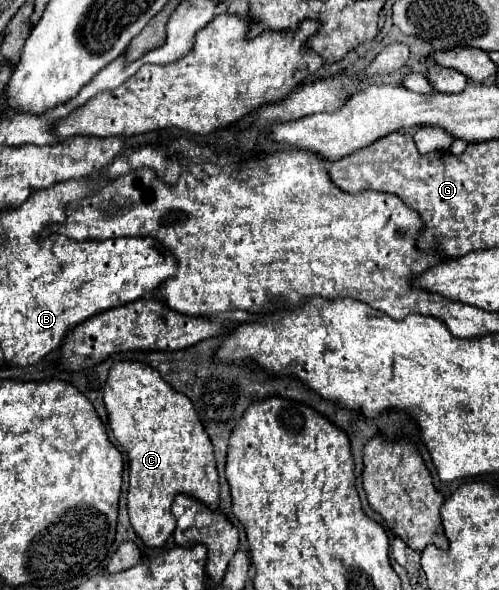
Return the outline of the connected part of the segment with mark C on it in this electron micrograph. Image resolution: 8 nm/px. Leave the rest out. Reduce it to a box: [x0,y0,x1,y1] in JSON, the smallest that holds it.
[103,360,219,548]

